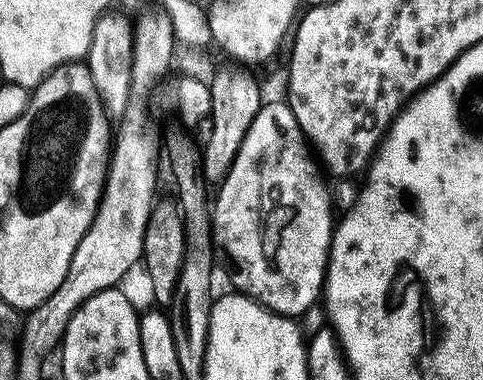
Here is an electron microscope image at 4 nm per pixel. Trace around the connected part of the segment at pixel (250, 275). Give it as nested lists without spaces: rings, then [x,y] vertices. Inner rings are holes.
[[[282,101],[261,105],[228,174],[219,183],[220,195],[217,198],[215,196],[211,207],[215,245],[232,265],[232,282],[236,285],[233,287],[239,293],[256,299],[274,314],[300,316],[296,314],[306,313],[315,304],[316,297],[319,294],[321,297],[334,229],[333,200],[329,183],[324,183],[323,177],[325,175],[300,131],[294,112],[288,107],[287,101]]]

